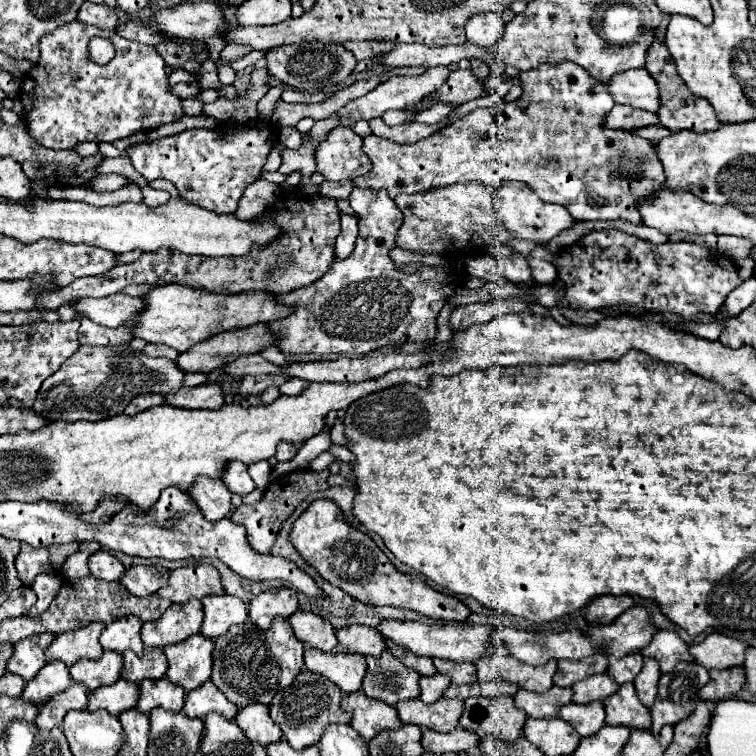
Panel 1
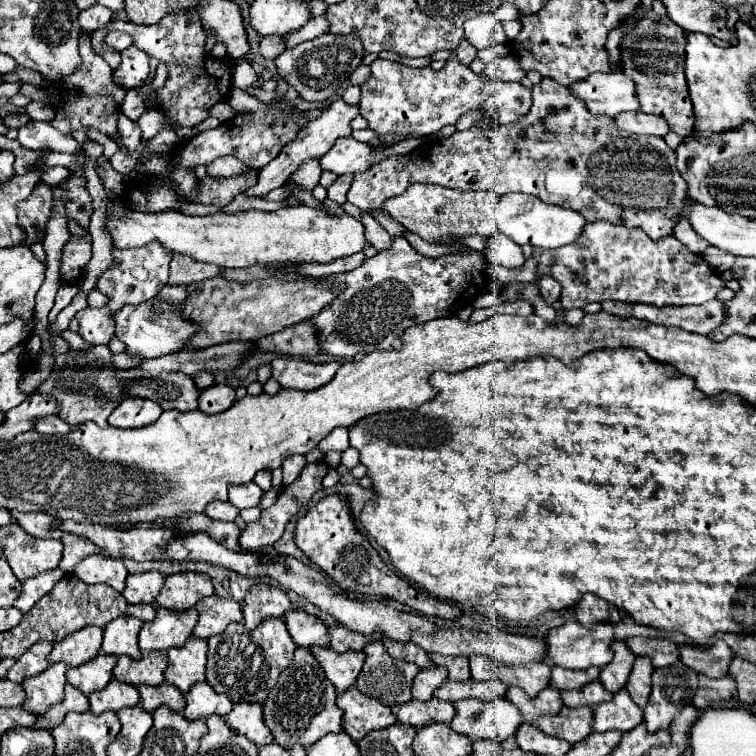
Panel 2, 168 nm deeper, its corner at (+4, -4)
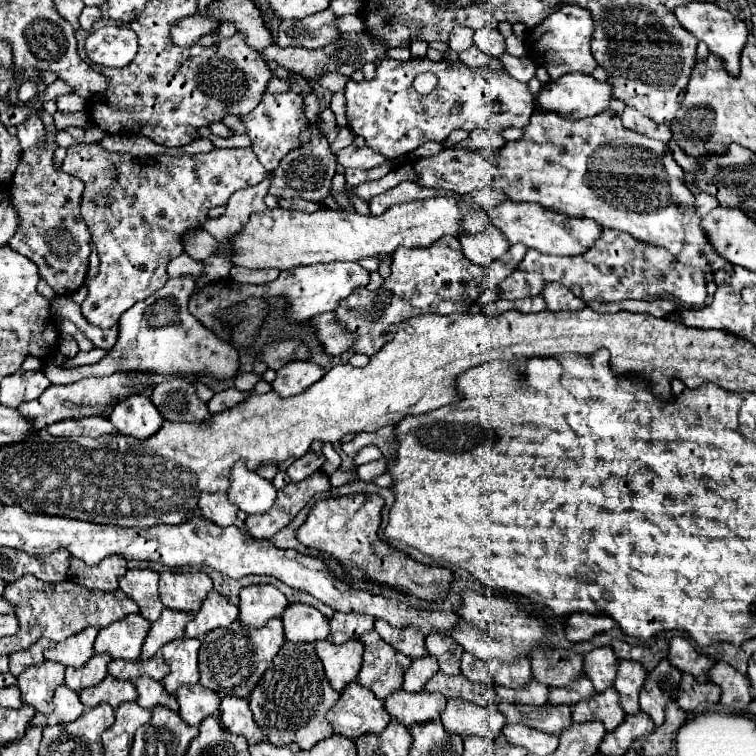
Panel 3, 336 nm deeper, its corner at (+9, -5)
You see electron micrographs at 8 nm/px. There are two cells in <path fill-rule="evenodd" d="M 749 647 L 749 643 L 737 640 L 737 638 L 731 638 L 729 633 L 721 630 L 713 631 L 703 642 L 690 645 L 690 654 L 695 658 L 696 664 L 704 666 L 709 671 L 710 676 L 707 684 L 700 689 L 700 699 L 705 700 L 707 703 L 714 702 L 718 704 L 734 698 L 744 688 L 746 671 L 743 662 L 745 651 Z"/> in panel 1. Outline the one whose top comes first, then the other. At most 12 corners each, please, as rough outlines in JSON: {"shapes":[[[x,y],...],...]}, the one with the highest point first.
{"shapes":[[[716,630],[692,643],[690,654],[706,670],[743,665],[750,645]],[[743,665],[708,670],[699,692],[707,703],[732,699],[744,688]]]}

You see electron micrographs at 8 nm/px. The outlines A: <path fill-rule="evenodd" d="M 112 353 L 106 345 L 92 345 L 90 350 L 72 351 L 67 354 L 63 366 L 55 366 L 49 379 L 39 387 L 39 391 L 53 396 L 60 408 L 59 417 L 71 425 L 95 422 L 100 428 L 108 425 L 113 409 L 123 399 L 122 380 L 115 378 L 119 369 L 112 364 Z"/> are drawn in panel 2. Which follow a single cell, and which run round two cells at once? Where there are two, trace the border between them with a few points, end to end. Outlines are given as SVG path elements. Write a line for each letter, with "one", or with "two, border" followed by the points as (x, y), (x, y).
A: one

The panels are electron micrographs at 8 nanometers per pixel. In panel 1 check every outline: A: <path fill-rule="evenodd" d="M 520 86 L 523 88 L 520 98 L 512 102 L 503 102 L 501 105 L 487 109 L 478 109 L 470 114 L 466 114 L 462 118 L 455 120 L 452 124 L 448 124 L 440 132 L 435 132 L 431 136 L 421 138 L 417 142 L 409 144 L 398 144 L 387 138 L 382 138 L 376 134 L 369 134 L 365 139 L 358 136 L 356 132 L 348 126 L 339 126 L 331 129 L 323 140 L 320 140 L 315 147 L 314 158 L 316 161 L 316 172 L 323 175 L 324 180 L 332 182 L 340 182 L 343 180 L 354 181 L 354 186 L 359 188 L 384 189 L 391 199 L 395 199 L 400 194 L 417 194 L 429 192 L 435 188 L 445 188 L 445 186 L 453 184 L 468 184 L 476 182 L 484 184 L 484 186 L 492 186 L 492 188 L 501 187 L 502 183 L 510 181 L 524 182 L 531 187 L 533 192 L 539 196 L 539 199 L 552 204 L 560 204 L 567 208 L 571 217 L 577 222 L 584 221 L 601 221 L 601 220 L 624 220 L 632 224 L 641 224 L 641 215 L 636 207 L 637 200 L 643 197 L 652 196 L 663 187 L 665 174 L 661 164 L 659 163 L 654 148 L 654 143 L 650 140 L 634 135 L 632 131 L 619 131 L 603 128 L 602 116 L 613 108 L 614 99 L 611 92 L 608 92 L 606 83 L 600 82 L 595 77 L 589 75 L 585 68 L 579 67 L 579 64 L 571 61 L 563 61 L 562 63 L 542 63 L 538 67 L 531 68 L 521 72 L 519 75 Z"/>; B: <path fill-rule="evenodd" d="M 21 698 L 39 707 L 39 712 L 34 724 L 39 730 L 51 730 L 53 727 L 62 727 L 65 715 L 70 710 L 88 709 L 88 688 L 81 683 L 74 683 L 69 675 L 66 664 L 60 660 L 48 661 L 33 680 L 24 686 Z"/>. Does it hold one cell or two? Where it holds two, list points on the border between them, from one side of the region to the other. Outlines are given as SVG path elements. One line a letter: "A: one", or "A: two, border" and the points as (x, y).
A: two, border (364, 139), (361, 149), (370, 161), (371, 167), (353, 180)
B: two, border (73, 683), (55, 693), (39, 707)

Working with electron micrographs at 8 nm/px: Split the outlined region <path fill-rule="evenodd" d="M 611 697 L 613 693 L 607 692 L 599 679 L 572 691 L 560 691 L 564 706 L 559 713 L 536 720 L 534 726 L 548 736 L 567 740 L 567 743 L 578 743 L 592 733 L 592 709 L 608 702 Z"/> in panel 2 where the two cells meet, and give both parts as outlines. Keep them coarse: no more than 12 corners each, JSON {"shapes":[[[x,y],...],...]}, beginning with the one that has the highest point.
{"shapes":[[[599,679],[572,691],[560,691],[563,705],[593,709],[608,702]],[[562,706],[534,726],[578,743],[592,733],[592,708]]]}

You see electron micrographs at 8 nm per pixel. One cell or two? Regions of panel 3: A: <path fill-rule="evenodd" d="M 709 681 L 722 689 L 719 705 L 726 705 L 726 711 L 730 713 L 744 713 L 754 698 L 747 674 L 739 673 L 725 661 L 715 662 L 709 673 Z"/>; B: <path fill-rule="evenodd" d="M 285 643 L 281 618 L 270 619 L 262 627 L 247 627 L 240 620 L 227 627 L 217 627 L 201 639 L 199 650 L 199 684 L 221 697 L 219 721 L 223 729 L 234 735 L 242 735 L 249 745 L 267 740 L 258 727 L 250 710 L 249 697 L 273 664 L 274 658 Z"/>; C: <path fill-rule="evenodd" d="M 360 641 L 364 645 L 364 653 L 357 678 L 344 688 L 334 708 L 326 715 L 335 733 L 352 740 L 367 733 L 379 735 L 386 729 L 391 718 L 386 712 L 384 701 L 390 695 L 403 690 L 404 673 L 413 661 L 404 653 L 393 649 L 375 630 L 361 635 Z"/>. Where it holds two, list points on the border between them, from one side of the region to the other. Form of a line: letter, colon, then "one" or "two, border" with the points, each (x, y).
A: one
B: two, border (221, 698), (224, 695), (231, 695), (240, 696), (248, 700)
C: two, border (355, 681), (369, 690), (383, 701)

